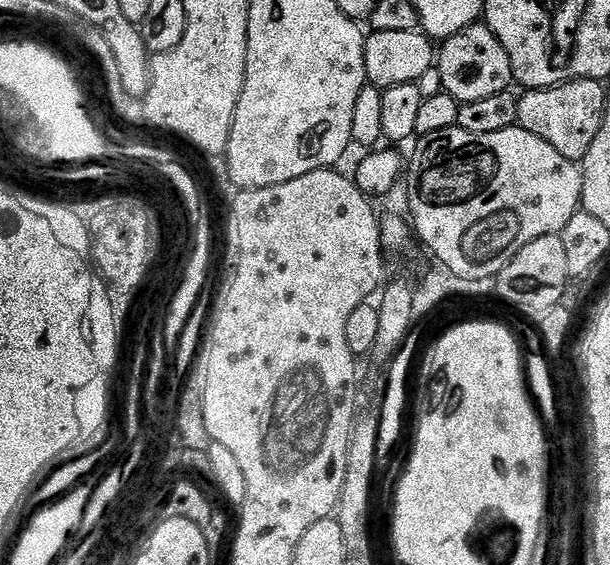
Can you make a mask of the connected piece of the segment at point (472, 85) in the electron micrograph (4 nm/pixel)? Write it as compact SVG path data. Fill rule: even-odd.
M476 22L464 31L443 41L438 52L437 71L440 70L441 89L459 104L479 101L492 94L507 91L513 83L511 63L507 51L489 27Z

